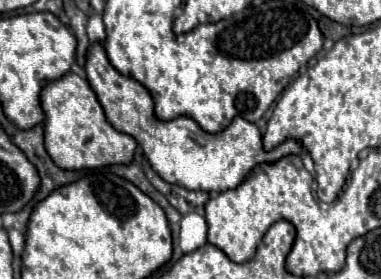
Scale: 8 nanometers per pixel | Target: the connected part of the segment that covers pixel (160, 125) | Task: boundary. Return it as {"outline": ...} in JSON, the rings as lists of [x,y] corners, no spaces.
{"outline":[[[100,43],[92,45],[88,53],[86,75],[112,127],[120,133],[134,137],[136,143],[142,145],[152,169],[172,185],[180,185],[196,191],[220,193],[220,191],[236,189],[252,171],[252,167],[258,163],[274,163],[292,154],[300,157],[308,155],[302,143],[296,139],[286,139],[272,151],[264,151],[260,129],[254,123],[244,121],[244,117],[236,117],[224,131],[214,135],[202,131],[200,125],[190,117],[176,117],[170,121],[156,119],[154,103],[148,89],[138,81],[134,81],[132,77],[120,75],[110,65],[106,51]]]}

